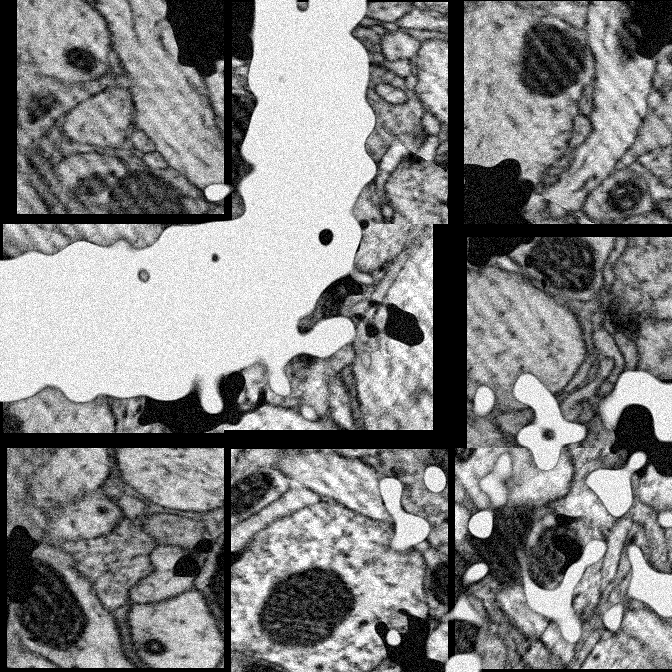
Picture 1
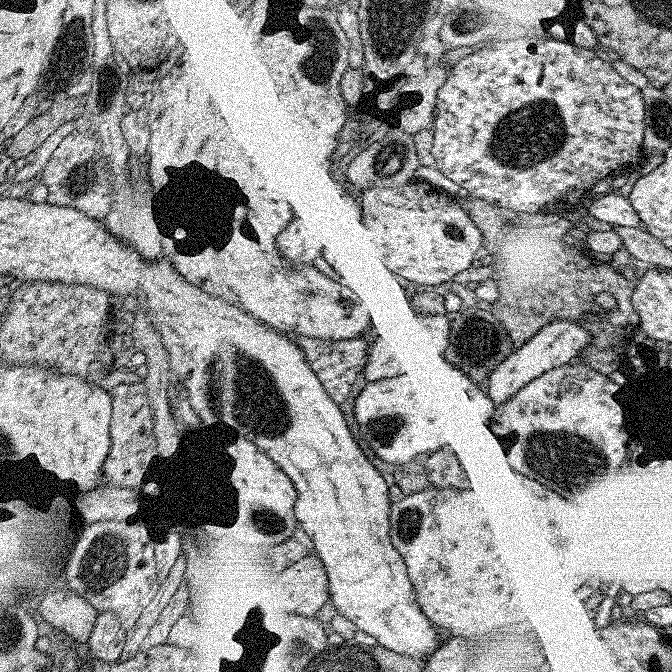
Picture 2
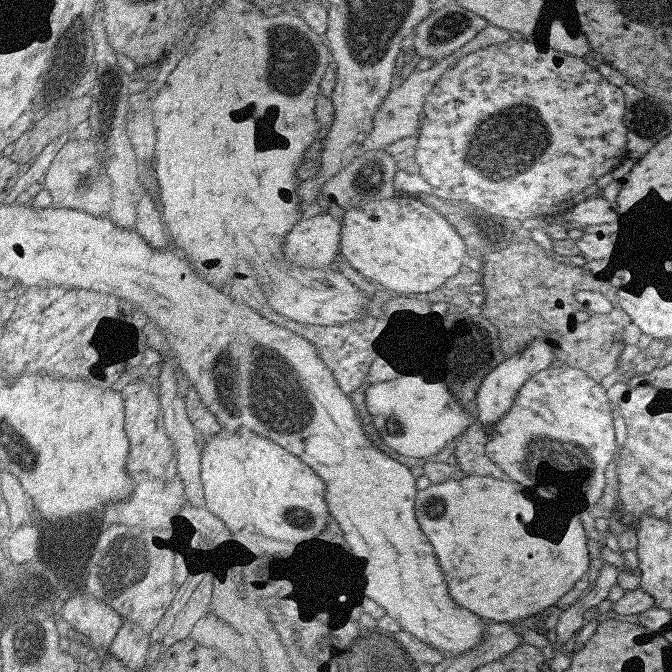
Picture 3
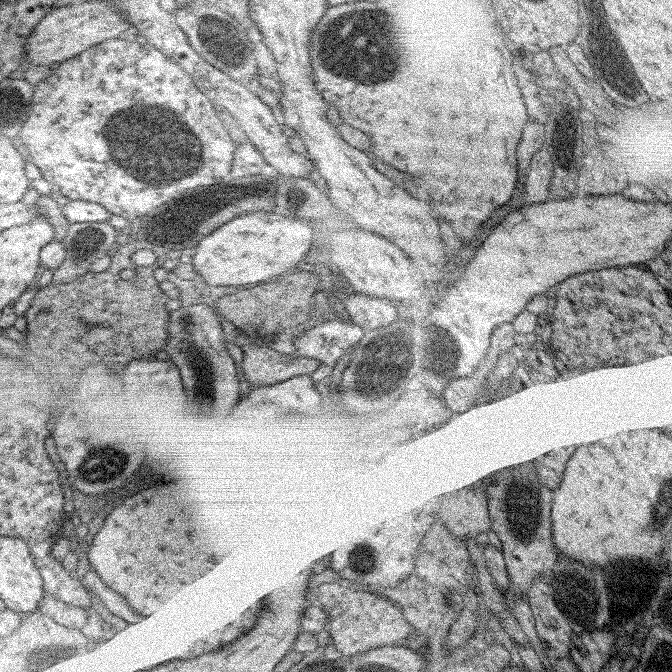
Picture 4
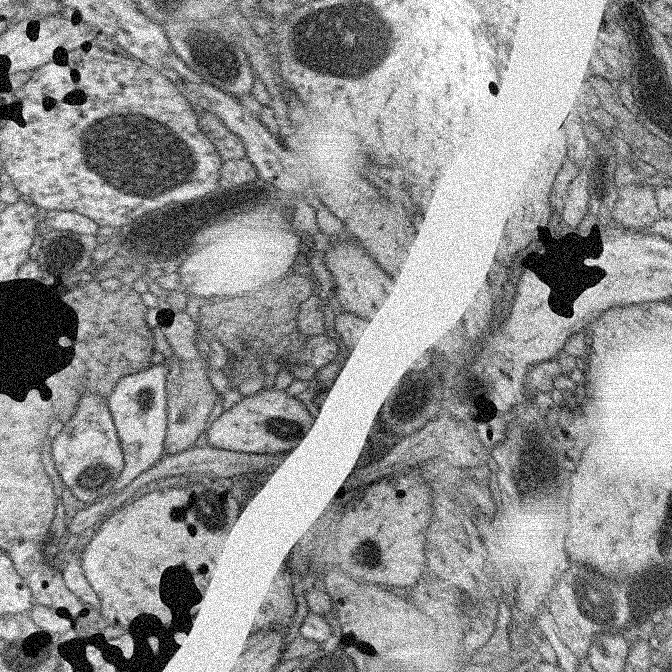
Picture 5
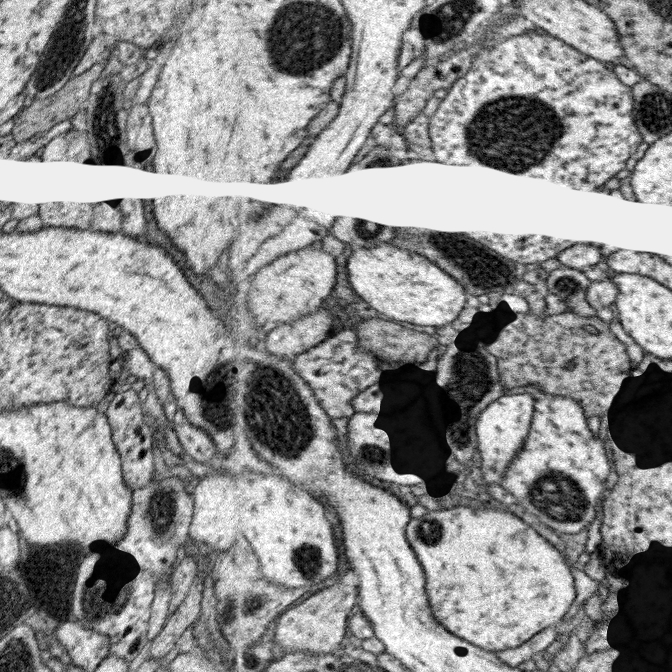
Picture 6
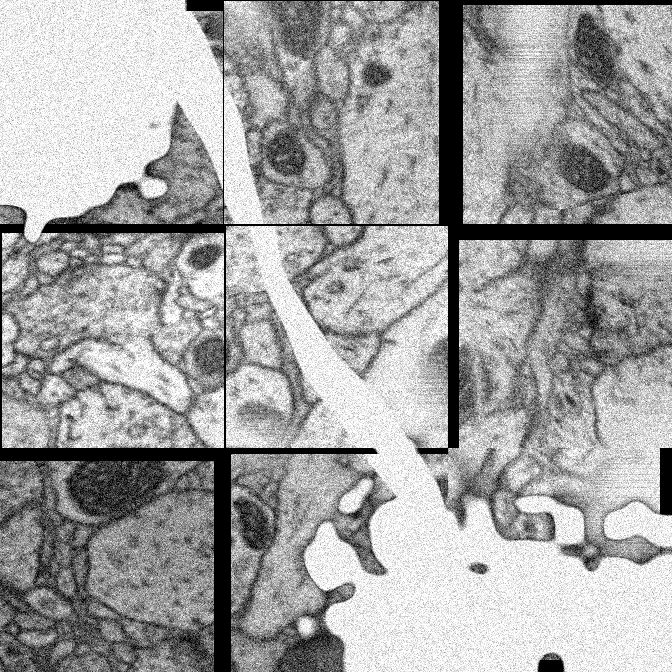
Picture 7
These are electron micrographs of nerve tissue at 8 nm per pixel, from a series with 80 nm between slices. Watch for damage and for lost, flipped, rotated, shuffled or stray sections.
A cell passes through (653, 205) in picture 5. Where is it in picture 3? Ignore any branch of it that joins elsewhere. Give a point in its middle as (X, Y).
(72, 180)

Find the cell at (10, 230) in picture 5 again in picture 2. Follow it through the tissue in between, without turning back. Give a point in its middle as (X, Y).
(668, 312)

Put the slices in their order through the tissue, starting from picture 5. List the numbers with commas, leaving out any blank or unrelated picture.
5, 4, 6, 1, 3, 2, 7

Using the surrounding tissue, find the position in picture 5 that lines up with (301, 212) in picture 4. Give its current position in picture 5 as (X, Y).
(291, 218)

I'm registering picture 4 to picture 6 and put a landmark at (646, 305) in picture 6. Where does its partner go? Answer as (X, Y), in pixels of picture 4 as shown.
(11, 257)

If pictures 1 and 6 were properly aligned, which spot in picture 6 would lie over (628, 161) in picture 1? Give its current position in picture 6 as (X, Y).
(380, 129)

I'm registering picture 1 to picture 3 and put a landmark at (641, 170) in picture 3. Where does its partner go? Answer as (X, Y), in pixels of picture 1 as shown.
(440, 633)

